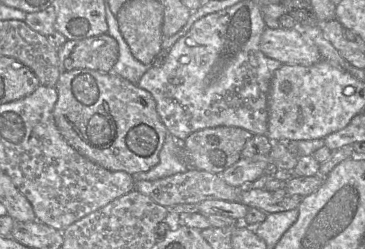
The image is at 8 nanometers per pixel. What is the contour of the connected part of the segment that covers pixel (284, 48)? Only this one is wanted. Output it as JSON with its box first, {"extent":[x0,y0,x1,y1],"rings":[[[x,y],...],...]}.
{"extent":[260,28,322,66],"rings":[[[265,28],[260,39],[260,50],[282,64],[310,66],[322,58],[314,44],[296,28]]]}

